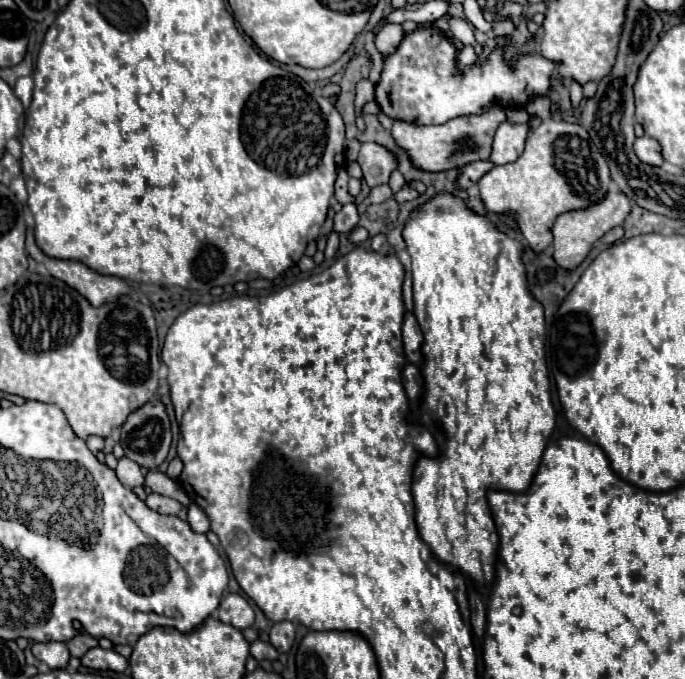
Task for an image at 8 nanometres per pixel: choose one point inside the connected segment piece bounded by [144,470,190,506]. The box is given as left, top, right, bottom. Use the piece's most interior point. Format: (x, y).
(157, 482)

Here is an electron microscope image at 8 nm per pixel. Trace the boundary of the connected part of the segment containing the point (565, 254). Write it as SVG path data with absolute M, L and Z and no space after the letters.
M608 190L608 194L602 200L598 200L596 204L590 204L588 208L582 208L582 210L570 210L570 212L560 214L552 226L554 260L562 268L574 270L586 258L592 244L600 236L604 236L608 230L612 230L614 226L620 226L630 212L632 212L632 200L620 190Z

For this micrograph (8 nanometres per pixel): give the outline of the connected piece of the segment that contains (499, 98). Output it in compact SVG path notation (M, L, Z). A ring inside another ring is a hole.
M416 28L404 40L400 46L384 56L384 66L380 72L380 80L376 84L376 102L380 110L390 116L392 120L404 120L412 124L444 124L446 120L452 120L454 116L464 114L484 114L490 110L492 104L498 104L500 108L524 108L532 98L536 96L548 96L552 90L552 80L556 76L558 62L552 62L544 58L542 54L530 54L518 60L518 64L510 64L504 60L504 46L512 44L512 36L498 36L496 48L486 56L486 62L464 66L462 70L456 66L458 60L458 48L452 44L452 40L440 32L438 28Z

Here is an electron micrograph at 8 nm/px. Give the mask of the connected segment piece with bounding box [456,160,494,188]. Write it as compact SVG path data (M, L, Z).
M480 160L480 162L474 162L474 164L468 164L466 168L462 168L462 174L458 176L456 184L460 188L470 188L472 184L476 184L494 164L490 160Z

